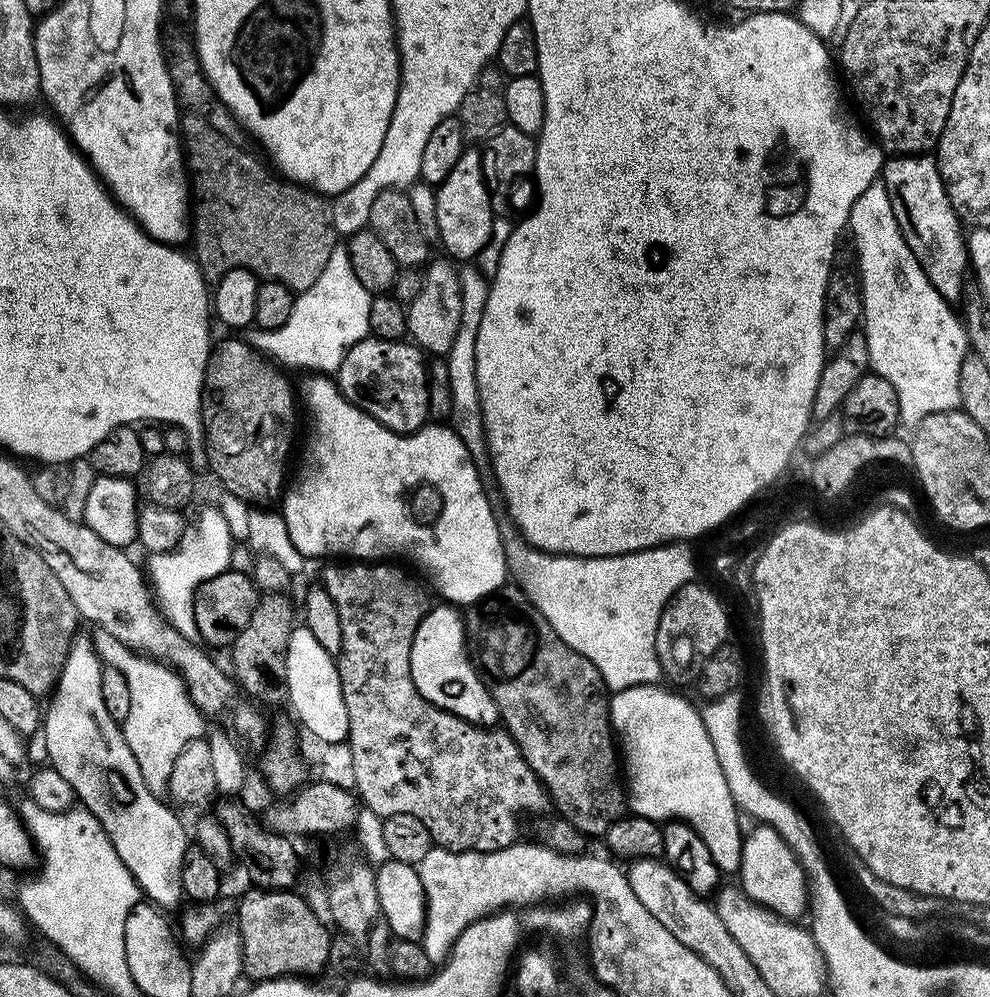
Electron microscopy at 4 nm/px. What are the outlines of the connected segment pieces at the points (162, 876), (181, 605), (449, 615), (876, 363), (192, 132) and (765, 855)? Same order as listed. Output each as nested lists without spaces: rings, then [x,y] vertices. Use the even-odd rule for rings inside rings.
[[[83,634],[73,639],[68,657],[64,663],[64,669],[56,682],[54,691],[51,693],[52,705],[47,705],[42,716],[42,737],[44,736],[44,748],[48,751],[51,767],[56,768],[58,774],[62,775],[76,795],[77,801],[90,814],[101,823],[102,830],[106,832],[118,858],[126,866],[126,870],[132,872],[136,884],[141,893],[156,908],[176,908],[182,901],[184,891],[182,890],[182,862],[190,843],[190,836],[184,833],[184,824],[176,817],[175,807],[167,808],[161,797],[152,792],[142,778],[142,770],[138,770],[138,758],[134,758],[134,750],[124,737],[124,729],[106,711],[102,703],[102,660],[98,657],[98,649],[91,639],[88,640]]]
[[[219,507],[204,508],[196,520],[196,532],[185,535],[178,550],[158,552],[149,555],[146,576],[150,581],[151,591],[158,601],[158,607],[165,620],[188,640],[198,637],[198,626],[194,622],[192,599],[197,588],[201,588],[210,578],[229,571],[232,560],[234,541],[226,518],[222,518]]]
[[[456,606],[444,607],[448,608],[429,607],[418,630],[414,630],[414,642],[410,646],[410,678],[414,678],[414,686],[418,686],[418,694],[422,694],[422,698],[426,698],[442,711],[454,714],[471,724],[477,724],[480,728],[495,725],[500,719],[500,711],[494,698],[490,698],[490,690],[486,690],[482,678],[476,673],[476,667],[472,664],[471,656],[468,654],[461,609]]]
[[[878,178],[858,194],[848,215],[848,228],[856,242],[856,260],[860,263],[860,293],[864,296],[862,331],[866,346],[870,346],[870,368],[875,375],[886,378],[886,382],[894,386],[894,394],[898,394],[900,424],[915,426],[926,418],[926,414],[960,408],[958,370],[962,370],[964,357],[970,352],[968,334],[961,317],[952,313],[953,305],[930,286],[930,278],[926,278],[922,266],[918,266],[918,258],[914,258],[910,246],[906,246],[906,238],[902,238],[898,218],[894,218],[894,206],[890,206],[890,194],[883,179]]]
[[[181,115],[178,131],[190,185],[190,244],[196,247],[194,259],[205,281],[221,280],[231,268],[246,268],[264,280],[282,282],[296,294],[314,285],[326,268],[330,252],[338,245],[329,201],[311,187],[281,178],[275,171],[267,172],[244,152],[248,150],[222,138],[201,116]]]
[[[757,826],[749,836],[743,837],[744,845],[740,851],[740,870],[738,873],[739,887],[756,904],[761,904],[763,908],[768,908],[775,916],[785,918],[800,918],[796,916],[805,915],[810,904],[808,895],[808,882],[804,874],[804,868],[800,864],[795,854],[790,850],[790,846],[772,828],[767,826]]]

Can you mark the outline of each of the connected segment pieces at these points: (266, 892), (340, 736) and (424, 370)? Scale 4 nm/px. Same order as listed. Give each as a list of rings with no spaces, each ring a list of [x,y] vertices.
[[[249,887],[249,892],[240,896],[236,904],[236,921],[234,927],[240,933],[242,942],[243,975],[249,981],[277,980],[283,976],[297,978],[316,978],[324,967],[329,967],[330,944],[333,933],[328,932],[329,925],[320,921],[320,916],[299,896],[299,891],[285,890],[273,892],[271,888]]]
[[[303,626],[293,627],[288,643],[286,658],[286,700],[296,711],[298,719],[312,736],[320,739],[321,745],[343,744],[348,738],[348,715],[346,702],[342,698],[340,670],[337,661],[319,642],[314,642],[314,634]]]
[[[369,335],[359,340],[344,355],[340,369],[334,374],[334,379],[340,386],[340,393],[350,403],[361,408],[366,414],[370,414],[378,422],[382,422],[382,426],[390,430],[411,434],[419,432],[425,424],[429,423],[428,364],[425,353],[415,343],[404,340],[380,340],[374,335]]]

